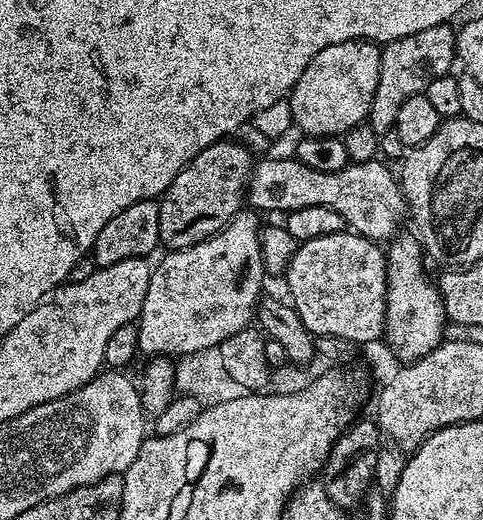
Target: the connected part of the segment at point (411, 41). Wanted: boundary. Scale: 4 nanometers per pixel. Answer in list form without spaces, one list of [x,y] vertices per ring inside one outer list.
[[[448,23],[422,29],[422,33],[407,35],[383,44],[380,53],[378,89],[374,89],[374,101],[370,101],[370,113],[366,122],[378,132],[395,128],[398,109],[410,97],[421,94],[434,77],[442,77],[453,70],[456,57],[456,31]]]

